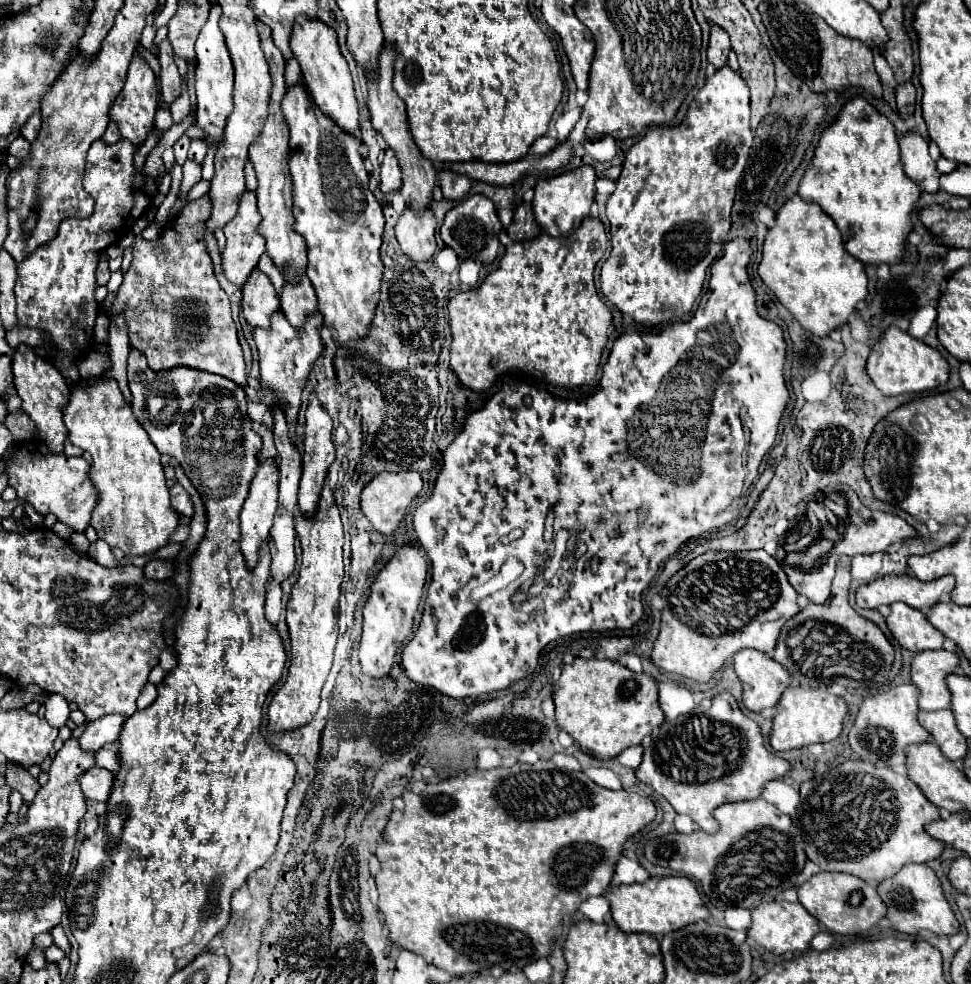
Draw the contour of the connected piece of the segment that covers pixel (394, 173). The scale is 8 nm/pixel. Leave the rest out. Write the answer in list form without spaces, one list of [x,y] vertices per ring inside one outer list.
[[[391,148],[385,150],[385,158],[381,162],[381,192],[389,194],[401,188],[401,168],[397,164],[397,156]]]

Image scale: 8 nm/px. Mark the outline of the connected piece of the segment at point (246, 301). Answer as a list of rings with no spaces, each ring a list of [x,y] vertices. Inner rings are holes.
[[[253,270],[249,280],[243,284],[243,316],[251,328],[269,330],[271,314],[279,310],[273,284],[261,270]]]

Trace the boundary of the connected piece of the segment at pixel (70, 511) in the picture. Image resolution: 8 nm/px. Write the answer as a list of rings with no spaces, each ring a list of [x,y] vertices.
[[[29,446],[23,450],[17,450],[13,456],[13,462],[7,464],[9,474],[9,486],[17,490],[17,496],[21,500],[27,500],[33,504],[33,508],[39,514],[55,514],[59,522],[71,526],[75,532],[85,532],[89,526],[91,510],[95,508],[97,492],[89,484],[87,478],[89,462],[85,458],[67,458],[65,454],[53,454],[43,446]]]

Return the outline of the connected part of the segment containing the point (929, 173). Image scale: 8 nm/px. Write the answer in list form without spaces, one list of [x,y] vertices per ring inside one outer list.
[[[907,132],[901,140],[901,160],[903,160],[903,170],[905,174],[921,186],[923,192],[939,192],[939,178],[941,174],[935,168],[933,158],[929,156],[927,142],[913,132]]]

